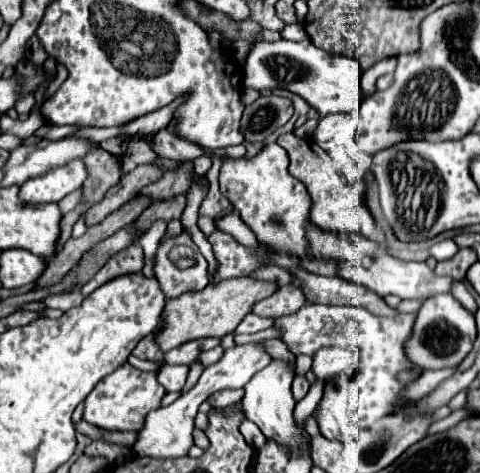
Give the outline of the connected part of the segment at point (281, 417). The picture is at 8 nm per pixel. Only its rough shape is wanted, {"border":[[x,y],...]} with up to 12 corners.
{"border":[[273,359],[245,385],[245,417],[267,439],[303,445],[295,363]]}

